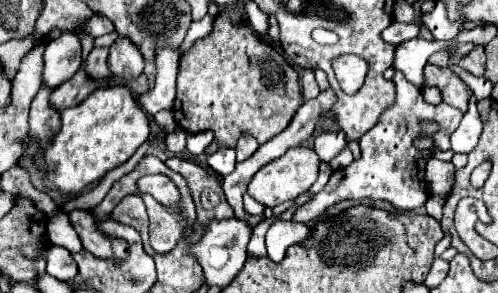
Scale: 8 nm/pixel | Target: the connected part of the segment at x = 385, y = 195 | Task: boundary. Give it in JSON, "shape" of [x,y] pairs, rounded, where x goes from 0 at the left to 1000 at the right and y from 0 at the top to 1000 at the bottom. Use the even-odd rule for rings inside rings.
{"shape":[[[799,239],[787,259],[787,280],[795,287],[795,341],[783,369],[775,369],[763,389],[759,423],[723,471],[723,512],[727,512],[723,546],[711,546],[703,567],[687,573],[687,601],[683,601],[683,580],[667,587],[651,648],[639,655],[635,669],[627,669],[622,689],[614,689],[610,703],[602,703],[594,717],[594,730],[586,744],[590,758],[606,758],[606,765],[627,758],[627,751],[643,744],[659,703],[687,689],[695,676],[707,676],[707,683],[779,683],[799,717],[831,717],[831,710],[847,710],[855,696],[859,642],[851,621],[851,567],[855,567],[851,553],[867,526],[863,519],[839,519],[827,491],[827,478],[847,457],[839,416],[843,410],[880,416],[884,444],[867,471],[876,478],[884,512],[904,512],[904,464],[916,444],[916,430],[924,423],[928,382],[920,382],[920,369],[892,355],[892,348],[880,362],[855,355],[847,321],[843,321],[843,300],[831,294],[827,280],[819,280],[811,266],[811,253]]]}

